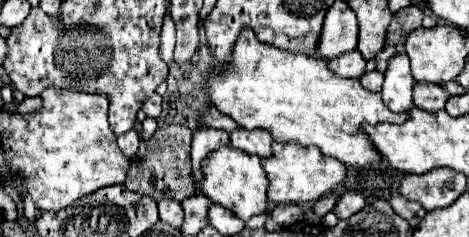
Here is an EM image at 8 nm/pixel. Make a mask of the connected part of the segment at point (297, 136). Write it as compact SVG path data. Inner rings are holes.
M251 28L241 30L233 46L231 62L223 64L221 68L213 68L213 74L205 80L205 94L209 102L221 114L233 118L237 126L245 130L253 130L253 128L269 130L277 142L299 142L301 146L317 146L321 154L333 156L345 166L367 166L373 162L381 162L381 156L373 152L373 144L369 144L365 136L361 136L363 122L403 122L407 120L407 114L391 112L383 104L381 94L373 94L365 90L359 80L341 78L335 72L331 72L327 68L327 60L305 56L305 54L293 54L293 52L263 44L257 40Z

